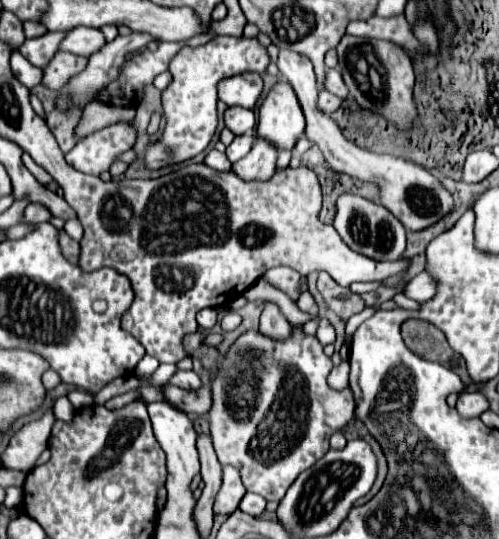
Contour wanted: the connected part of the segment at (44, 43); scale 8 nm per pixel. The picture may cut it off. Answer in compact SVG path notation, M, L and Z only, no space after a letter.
M46 33L36 39L26 39L24 45L18 49L32 65L36 67L46 67L50 59L58 53L60 41L66 37L66 33Z

